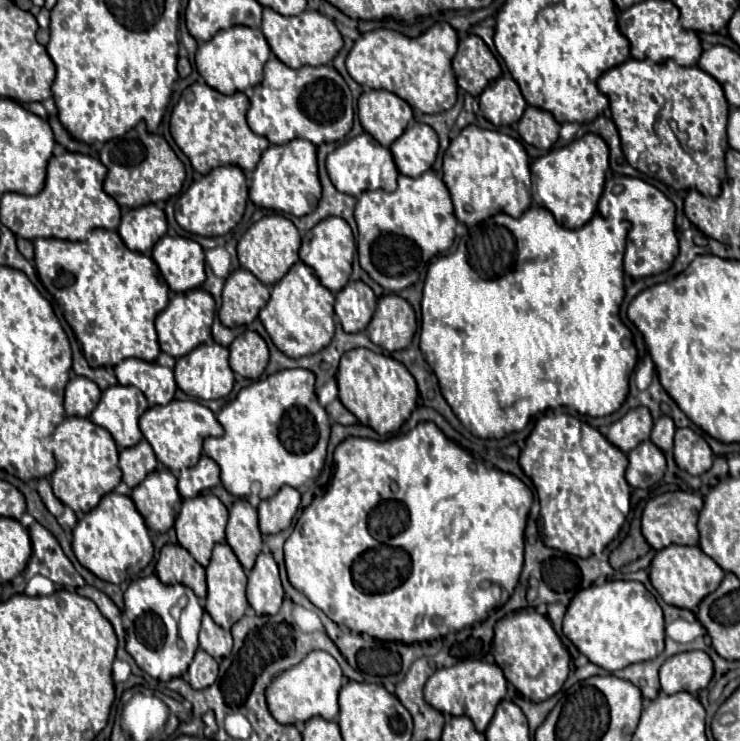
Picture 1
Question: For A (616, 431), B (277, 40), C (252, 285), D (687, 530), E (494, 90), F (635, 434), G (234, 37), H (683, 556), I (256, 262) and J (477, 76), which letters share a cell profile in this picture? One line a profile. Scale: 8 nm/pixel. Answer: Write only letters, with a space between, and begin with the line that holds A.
A F
B
C
D
E
G
H
I
J

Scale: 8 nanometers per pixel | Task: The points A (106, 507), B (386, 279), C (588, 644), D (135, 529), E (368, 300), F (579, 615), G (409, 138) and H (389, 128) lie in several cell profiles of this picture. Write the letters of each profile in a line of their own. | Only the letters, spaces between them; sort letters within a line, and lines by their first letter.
A D
B
C F
E
G
H

